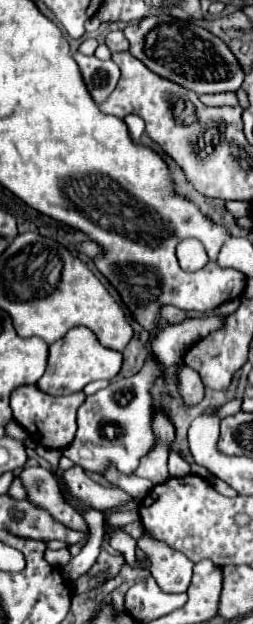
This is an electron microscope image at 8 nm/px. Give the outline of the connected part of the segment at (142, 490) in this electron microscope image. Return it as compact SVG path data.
M108 470L106 474L106 480L112 484L116 484L116 486L122 486L122 490L126 490L128 494L134 494L136 498L144 498L146 496L146 492L152 488L152 482L148 482L148 480L144 480L144 478L138 478L138 476L130 476L130 478L122 478L120 474L114 474L114 470Z

